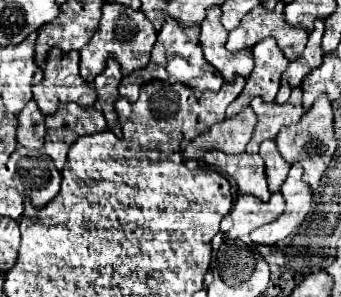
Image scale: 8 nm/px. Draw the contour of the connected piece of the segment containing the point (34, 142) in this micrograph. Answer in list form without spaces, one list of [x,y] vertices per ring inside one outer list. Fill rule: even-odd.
[[[31,99],[25,109],[17,115],[19,127],[17,127],[17,141],[23,147],[39,149],[43,147],[43,135],[45,135],[45,125],[43,125],[43,113],[37,105],[35,99]]]

